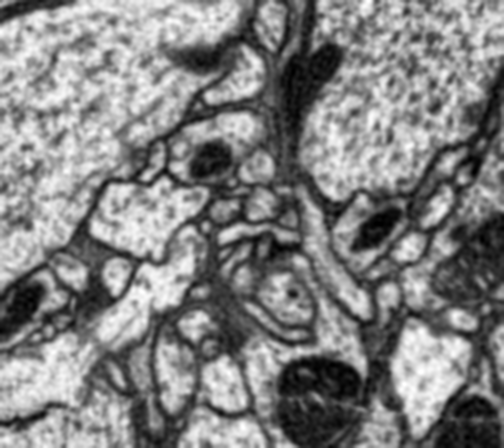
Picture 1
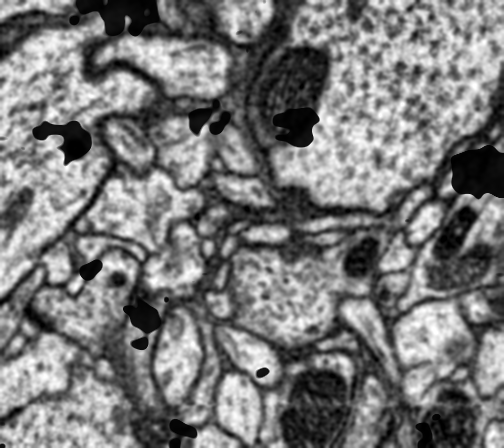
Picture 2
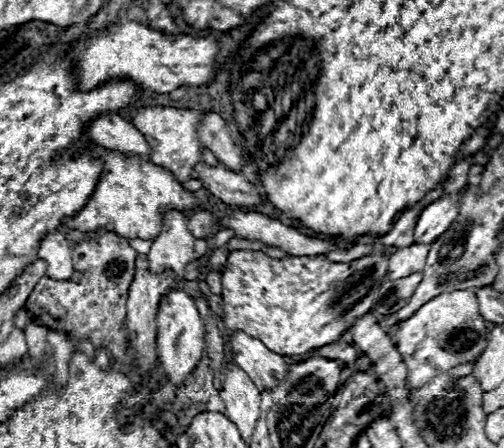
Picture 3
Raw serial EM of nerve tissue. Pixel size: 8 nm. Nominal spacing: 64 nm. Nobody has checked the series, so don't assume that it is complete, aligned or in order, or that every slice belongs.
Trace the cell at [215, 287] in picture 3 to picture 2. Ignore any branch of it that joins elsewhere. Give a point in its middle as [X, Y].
[220, 280]

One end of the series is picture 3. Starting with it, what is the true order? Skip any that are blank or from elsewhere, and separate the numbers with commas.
3, 2, 1

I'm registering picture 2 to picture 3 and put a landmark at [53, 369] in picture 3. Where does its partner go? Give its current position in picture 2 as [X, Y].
[53, 366]

